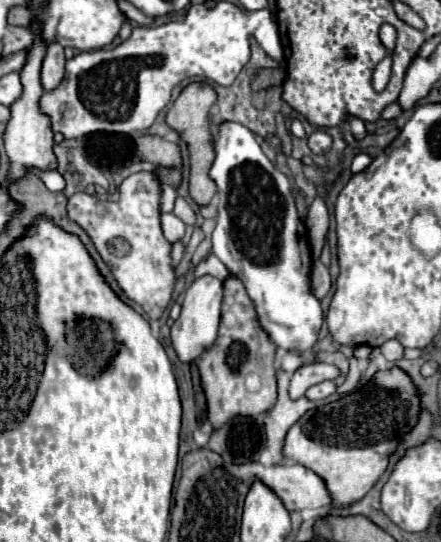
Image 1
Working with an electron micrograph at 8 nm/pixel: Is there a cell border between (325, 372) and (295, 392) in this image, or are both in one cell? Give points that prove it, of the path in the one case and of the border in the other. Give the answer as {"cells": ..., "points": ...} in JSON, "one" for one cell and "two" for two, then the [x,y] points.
{"cells":"one","points":[[310,380]]}

